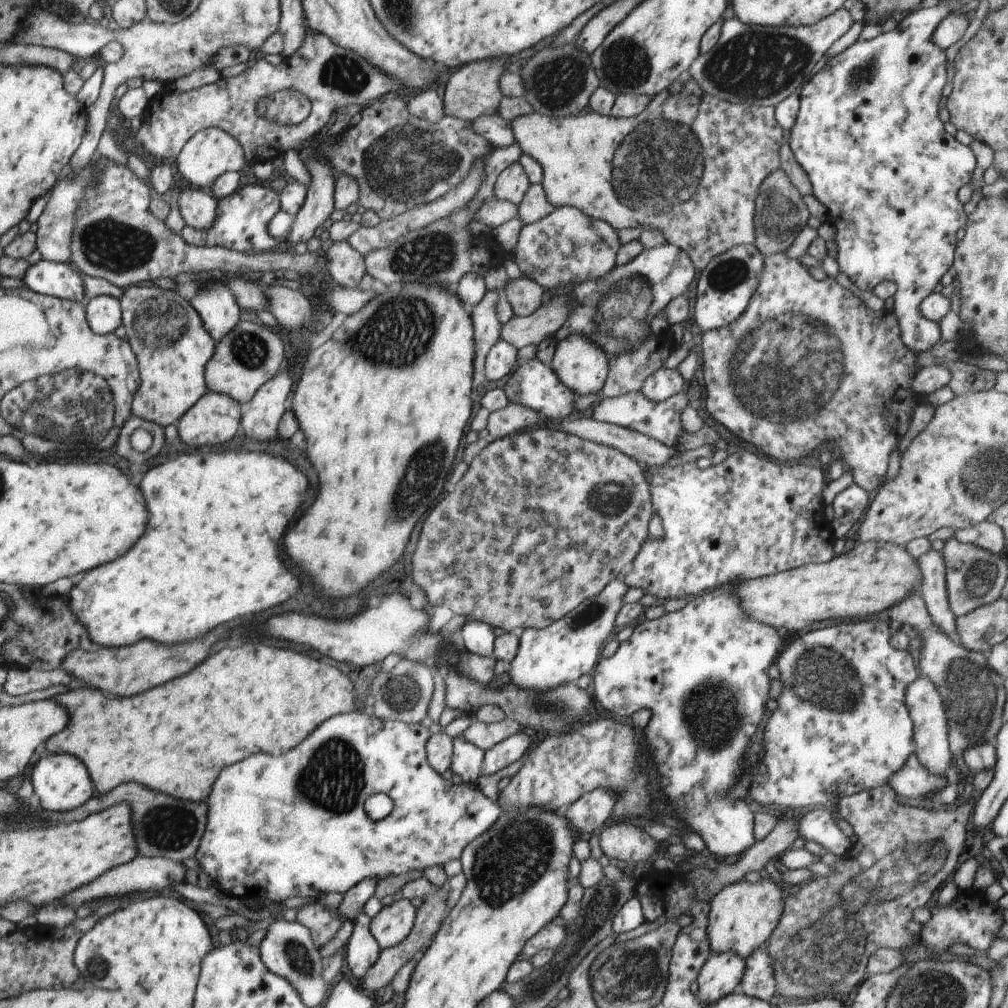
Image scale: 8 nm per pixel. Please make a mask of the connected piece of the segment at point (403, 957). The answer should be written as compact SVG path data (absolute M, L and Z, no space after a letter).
M446 884L446 887L434 890L433 893L428 894L422 901L417 904L417 916L413 930L408 934L408 937L397 946L390 947L389 949L383 949L378 961L368 970L367 976L360 981L361 988L371 995L380 995L380 993L392 983L394 976L408 963L418 961L418 958L424 953L424 951L433 942L433 938L439 932L443 920L448 917L448 896L450 896L450 887Z

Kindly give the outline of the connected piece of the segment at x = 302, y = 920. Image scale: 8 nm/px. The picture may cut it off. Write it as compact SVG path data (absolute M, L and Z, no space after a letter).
M319 903L307 905L299 908L297 922L306 926L311 933L314 945L320 947L330 943L341 930L343 923L347 921L345 917L341 917L337 910L328 910Z

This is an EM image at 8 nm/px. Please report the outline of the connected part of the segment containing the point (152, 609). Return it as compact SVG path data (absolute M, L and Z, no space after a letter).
M200 452L182 454L148 470L140 482L150 498L150 530L122 558L81 574L67 597L73 614L101 647L121 648L140 640L180 644L208 634L220 624L278 606L300 588L280 560L280 538L286 516L292 522L308 480L290 462L260 452Z

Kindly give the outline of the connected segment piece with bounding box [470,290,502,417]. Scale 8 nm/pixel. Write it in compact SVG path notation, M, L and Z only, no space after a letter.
M488 291L485 293L483 300L470 313L470 320L473 325L473 338L475 343L475 358L473 361L473 397L474 397L474 414L480 410L482 392L486 388L477 388L486 386L488 380L485 376L485 359L488 352L494 344L500 339L502 324L497 318L495 307L499 300L500 291Z

